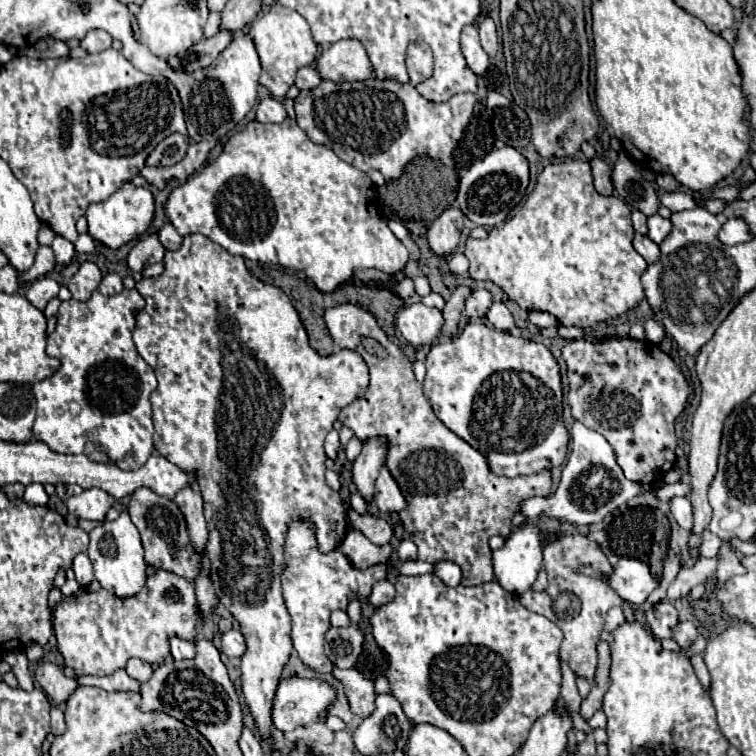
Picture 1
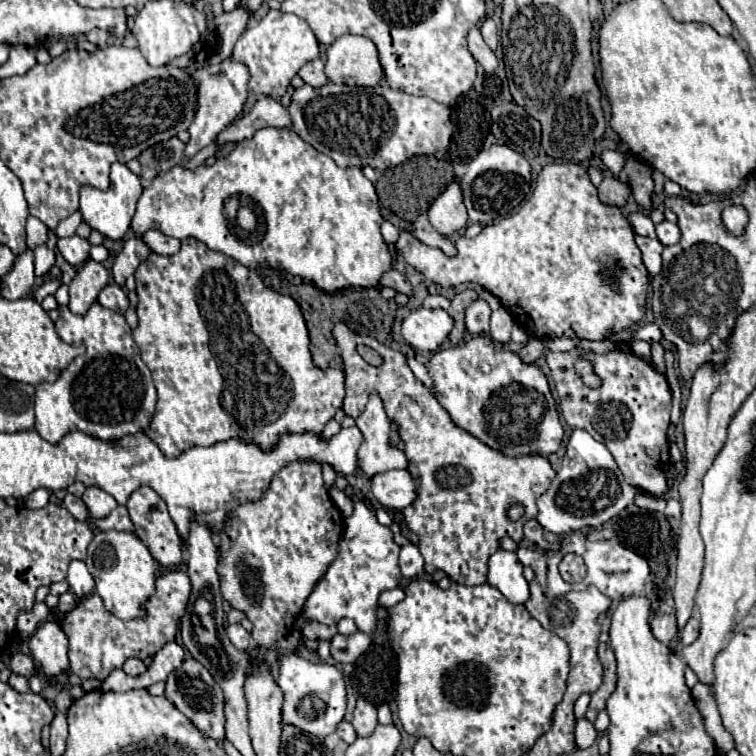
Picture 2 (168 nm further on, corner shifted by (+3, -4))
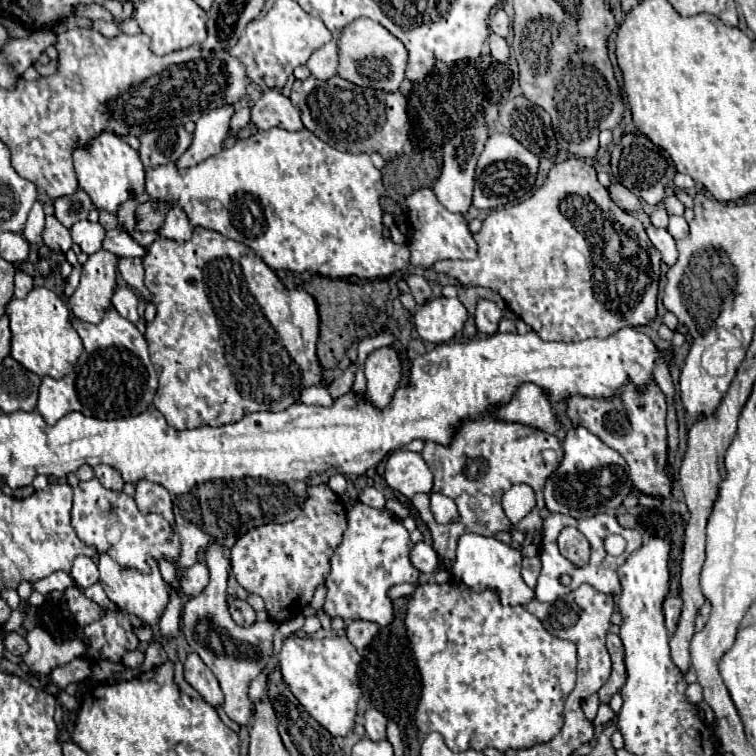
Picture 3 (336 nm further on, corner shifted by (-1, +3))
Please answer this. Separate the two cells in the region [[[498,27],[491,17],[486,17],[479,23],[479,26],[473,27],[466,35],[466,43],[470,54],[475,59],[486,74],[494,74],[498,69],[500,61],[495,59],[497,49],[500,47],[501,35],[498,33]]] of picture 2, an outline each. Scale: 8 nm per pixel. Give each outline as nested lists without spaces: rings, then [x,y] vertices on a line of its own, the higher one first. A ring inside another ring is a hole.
[[[486,17],[479,23],[483,40],[490,49],[497,51],[500,47],[501,35],[498,33],[498,27],[491,17]]]
[[[479,26],[470,29],[466,35],[466,43],[476,64],[478,63],[485,69],[485,75],[494,74],[498,69],[500,59],[499,57],[495,59],[495,54],[497,54],[496,51],[490,49],[489,46],[486,45]]]

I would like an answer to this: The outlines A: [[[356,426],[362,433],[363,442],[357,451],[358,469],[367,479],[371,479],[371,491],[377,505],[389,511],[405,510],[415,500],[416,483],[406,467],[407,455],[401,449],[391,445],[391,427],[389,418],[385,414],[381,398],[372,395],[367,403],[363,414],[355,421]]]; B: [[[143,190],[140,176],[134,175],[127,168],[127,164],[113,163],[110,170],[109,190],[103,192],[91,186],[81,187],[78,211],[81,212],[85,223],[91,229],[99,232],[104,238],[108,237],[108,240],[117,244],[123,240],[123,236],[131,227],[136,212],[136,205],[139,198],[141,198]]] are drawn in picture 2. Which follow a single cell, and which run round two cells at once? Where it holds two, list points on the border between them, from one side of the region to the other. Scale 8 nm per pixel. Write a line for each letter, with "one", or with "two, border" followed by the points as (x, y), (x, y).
A: two, border (405, 468), (391, 468), (376, 474), (371, 479)
B: one

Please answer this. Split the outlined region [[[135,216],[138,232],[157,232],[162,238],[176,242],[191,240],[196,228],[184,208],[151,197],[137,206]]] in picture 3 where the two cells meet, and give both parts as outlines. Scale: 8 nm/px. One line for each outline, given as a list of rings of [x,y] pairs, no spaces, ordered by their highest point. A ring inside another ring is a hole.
[[[149,198],[135,210],[135,230],[138,232],[160,232],[165,217],[174,208],[173,203]]]
[[[174,207],[165,217],[165,222],[158,233],[162,238],[185,242],[191,240],[195,228],[192,221],[189,221],[185,209]]]

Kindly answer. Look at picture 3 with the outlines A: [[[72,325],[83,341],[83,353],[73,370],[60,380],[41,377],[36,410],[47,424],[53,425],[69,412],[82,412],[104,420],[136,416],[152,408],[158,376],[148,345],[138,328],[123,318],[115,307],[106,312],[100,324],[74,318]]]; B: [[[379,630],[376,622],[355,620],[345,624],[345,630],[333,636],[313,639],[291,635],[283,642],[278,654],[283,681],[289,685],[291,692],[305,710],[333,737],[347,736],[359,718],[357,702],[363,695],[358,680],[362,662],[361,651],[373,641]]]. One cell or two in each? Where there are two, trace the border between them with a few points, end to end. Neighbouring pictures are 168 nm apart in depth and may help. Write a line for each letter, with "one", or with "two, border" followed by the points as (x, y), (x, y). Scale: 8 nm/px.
A: one
B: two, border (345, 630), (346, 638), (360, 652)

